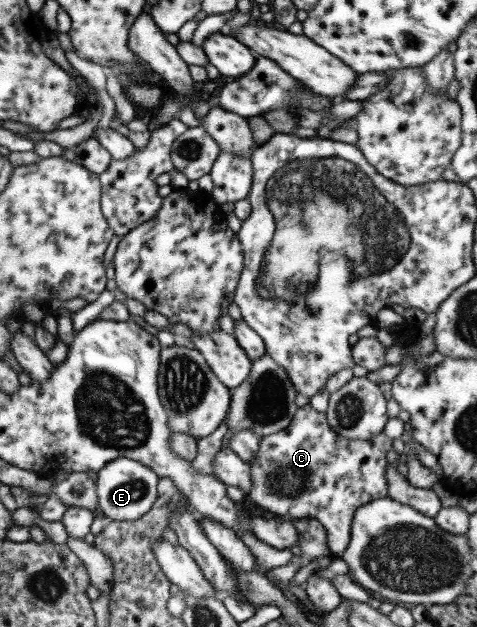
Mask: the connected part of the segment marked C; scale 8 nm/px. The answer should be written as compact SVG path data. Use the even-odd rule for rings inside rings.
M310 404L301 406L291 423L281 431L261 437L260 450L251 463L252 488L246 495L255 505L262 507L286 521L295 518L315 518L325 528L327 547L332 557L341 557L350 540L350 527L353 514L358 507L388 496L385 467L389 465L385 455L391 451L394 439L384 432L371 439L347 439L337 435L329 427L326 413L315 411Z

